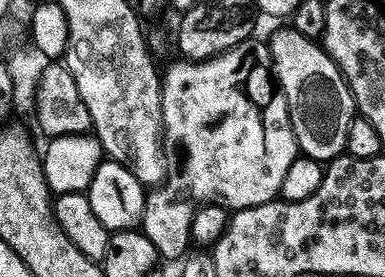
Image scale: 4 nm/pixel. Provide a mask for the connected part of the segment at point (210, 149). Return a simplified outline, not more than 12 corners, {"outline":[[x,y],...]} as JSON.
{"outline":[[270,46],[162,76],[169,174],[141,230],[274,203],[300,158]]}

